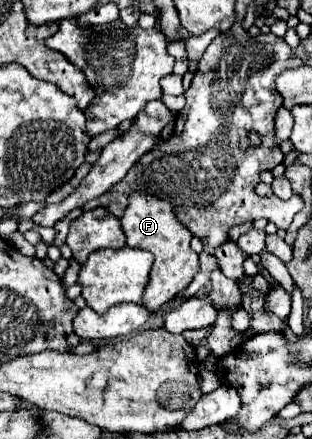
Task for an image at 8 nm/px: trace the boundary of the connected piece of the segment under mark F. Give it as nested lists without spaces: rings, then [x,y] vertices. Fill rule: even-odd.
[[[142,191],[130,195],[128,207],[120,223],[126,233],[128,247],[146,249],[154,255],[150,281],[144,291],[144,307],[148,311],[156,311],[158,307],[174,299],[182,289],[186,289],[194,279],[194,275],[198,273],[198,255],[190,249],[192,233],[178,221],[174,207],[168,201],[160,201],[158,197]]]

